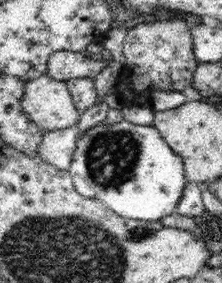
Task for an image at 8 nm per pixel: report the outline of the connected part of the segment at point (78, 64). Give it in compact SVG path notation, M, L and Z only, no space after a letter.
M54 51L48 58L45 73L58 81L74 78L94 79L102 69L109 66L105 60L94 61L88 58L85 52Z

